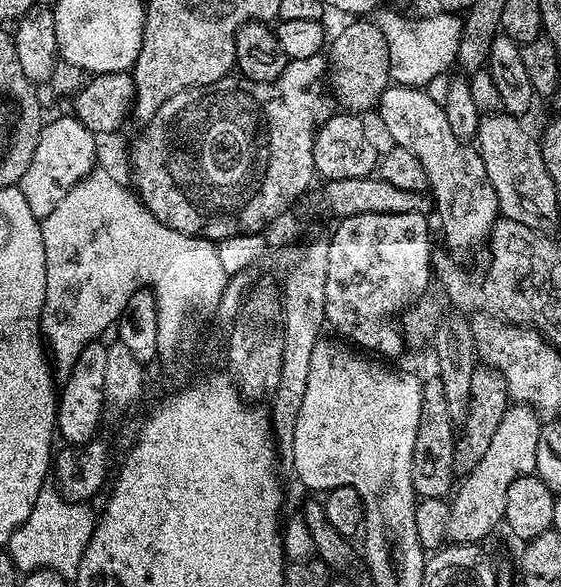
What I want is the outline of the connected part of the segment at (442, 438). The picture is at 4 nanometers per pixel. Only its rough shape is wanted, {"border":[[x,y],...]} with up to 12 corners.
{"border":[[423,379],[412,483],[420,498],[453,493],[454,423],[442,380]]}

